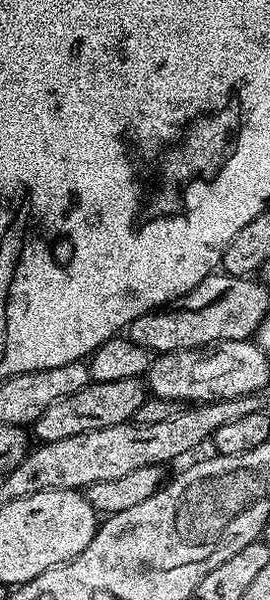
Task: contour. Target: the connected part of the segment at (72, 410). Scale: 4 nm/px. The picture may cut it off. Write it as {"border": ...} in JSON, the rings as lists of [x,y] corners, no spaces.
{"border":[[[120,378],[120,382],[91,382],[76,394],[48,406],[32,425],[35,441],[47,444],[61,442],[64,438],[76,438],[76,434],[88,434],[92,430],[104,430],[108,426],[120,426],[133,421],[136,410],[148,398],[148,389],[139,378]]]}

